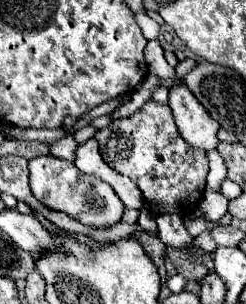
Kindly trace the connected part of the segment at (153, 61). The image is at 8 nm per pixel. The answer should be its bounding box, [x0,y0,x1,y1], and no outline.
[146,40,182,86]

